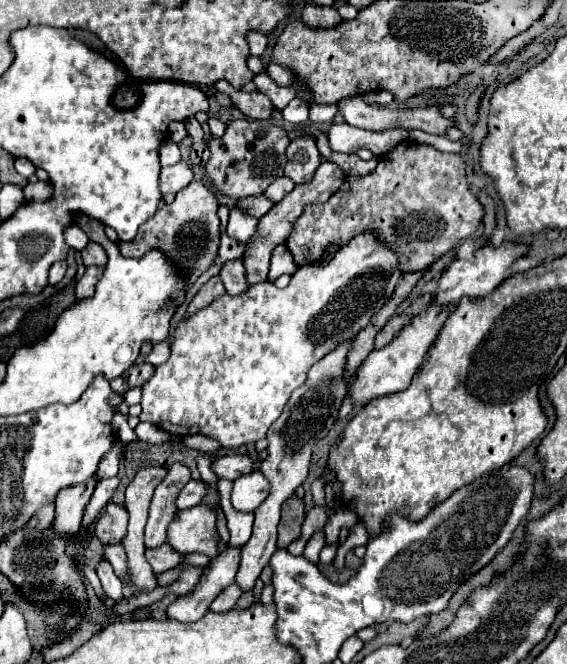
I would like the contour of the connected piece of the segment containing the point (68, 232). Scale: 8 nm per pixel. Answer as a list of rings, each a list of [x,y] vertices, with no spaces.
[[[72,224],[72,226],[68,226],[68,228],[64,230],[64,240],[66,240],[66,244],[68,244],[70,248],[74,248],[74,250],[82,250],[82,248],[86,248],[86,244],[90,242],[90,238],[88,238],[76,224]]]

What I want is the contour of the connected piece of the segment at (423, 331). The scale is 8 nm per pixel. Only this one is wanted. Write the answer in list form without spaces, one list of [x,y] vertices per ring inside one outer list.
[[[430,304],[426,310],[422,310],[414,320],[412,324],[408,324],[406,328],[400,330],[400,334],[384,348],[380,350],[372,350],[368,354],[368,358],[360,364],[358,372],[356,372],[356,378],[352,384],[348,384],[348,390],[346,390],[346,398],[352,400],[352,404],[368,404],[370,400],[378,398],[378,396],[388,396],[392,392],[400,392],[404,388],[408,388],[414,372],[418,370],[418,366],[422,364],[424,360],[424,354],[428,352],[428,348],[432,346],[432,342],[436,340],[442,324],[446,322],[450,310],[448,308],[440,308],[436,304]]]

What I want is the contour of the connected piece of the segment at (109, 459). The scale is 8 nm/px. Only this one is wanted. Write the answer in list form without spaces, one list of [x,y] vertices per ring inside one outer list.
[[[124,442],[114,444],[114,448],[100,460],[102,464],[98,466],[98,470],[96,470],[96,474],[94,474],[96,482],[102,482],[102,480],[106,480],[106,478],[114,478],[114,476],[118,474],[118,456],[120,456],[120,452],[122,452],[124,446],[126,446]]]

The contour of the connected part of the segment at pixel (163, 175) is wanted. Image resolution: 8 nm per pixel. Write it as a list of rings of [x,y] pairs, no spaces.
[[[178,162],[172,166],[162,168],[160,172],[160,192],[166,196],[170,192],[180,192],[180,188],[186,188],[192,182],[192,168],[186,162]]]

